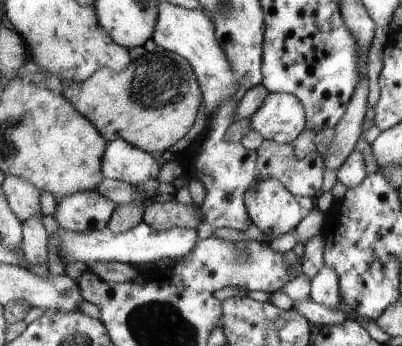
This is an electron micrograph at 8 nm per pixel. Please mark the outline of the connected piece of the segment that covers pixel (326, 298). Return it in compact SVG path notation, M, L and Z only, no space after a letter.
M324 264L310 281L310 297L316 303L321 303L330 309L341 308L342 298L340 296L338 274L333 268Z

